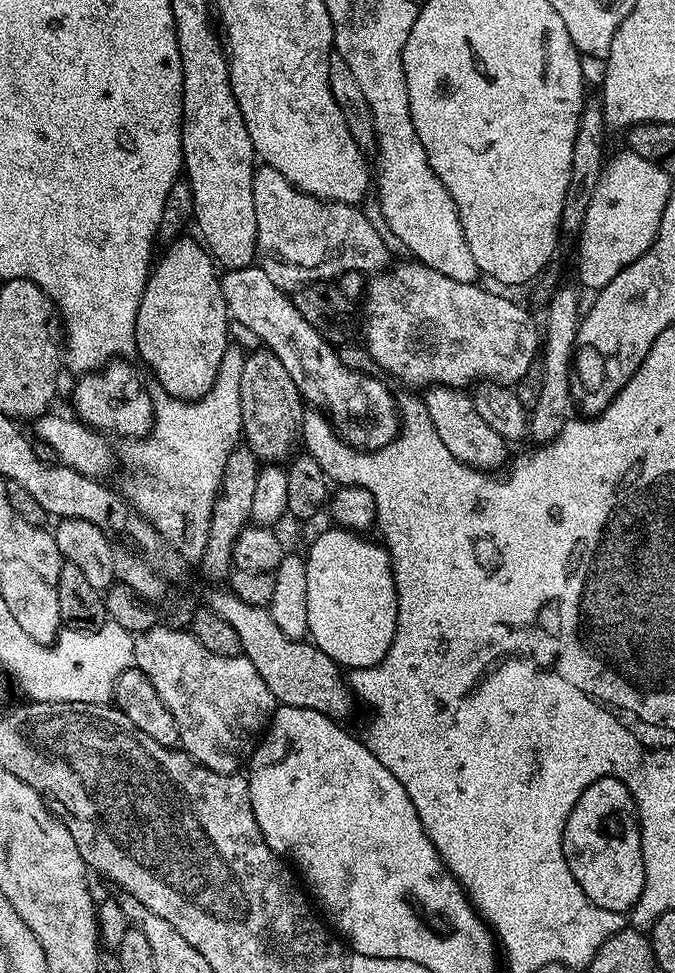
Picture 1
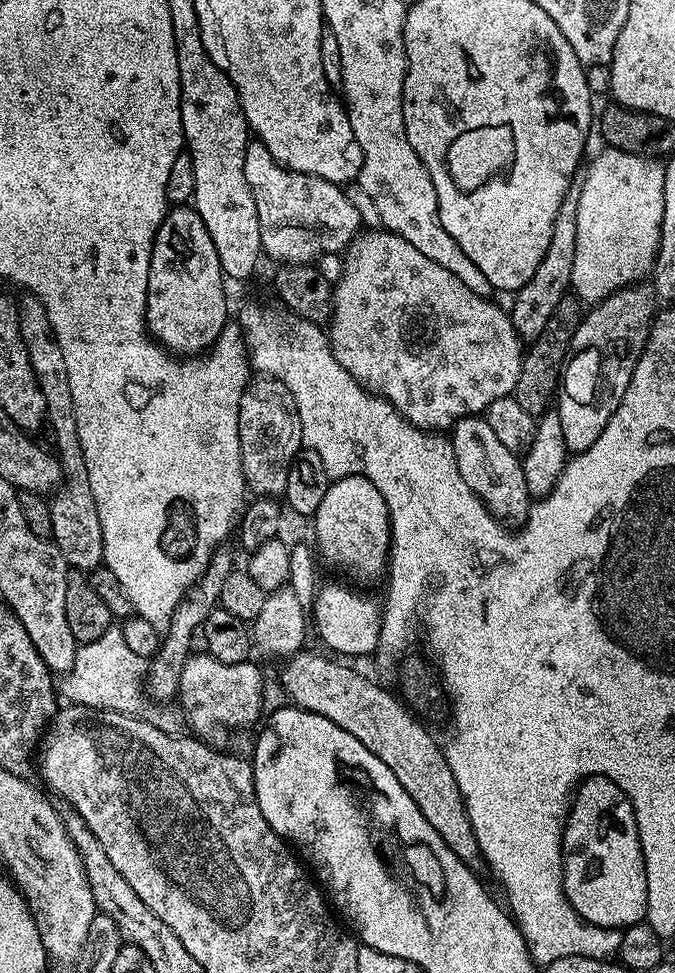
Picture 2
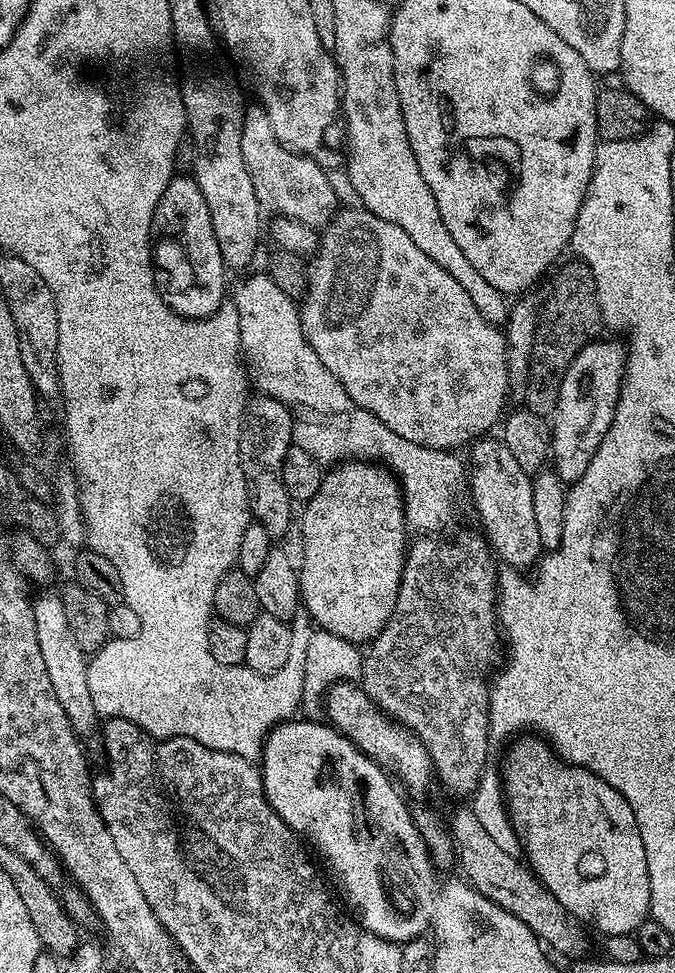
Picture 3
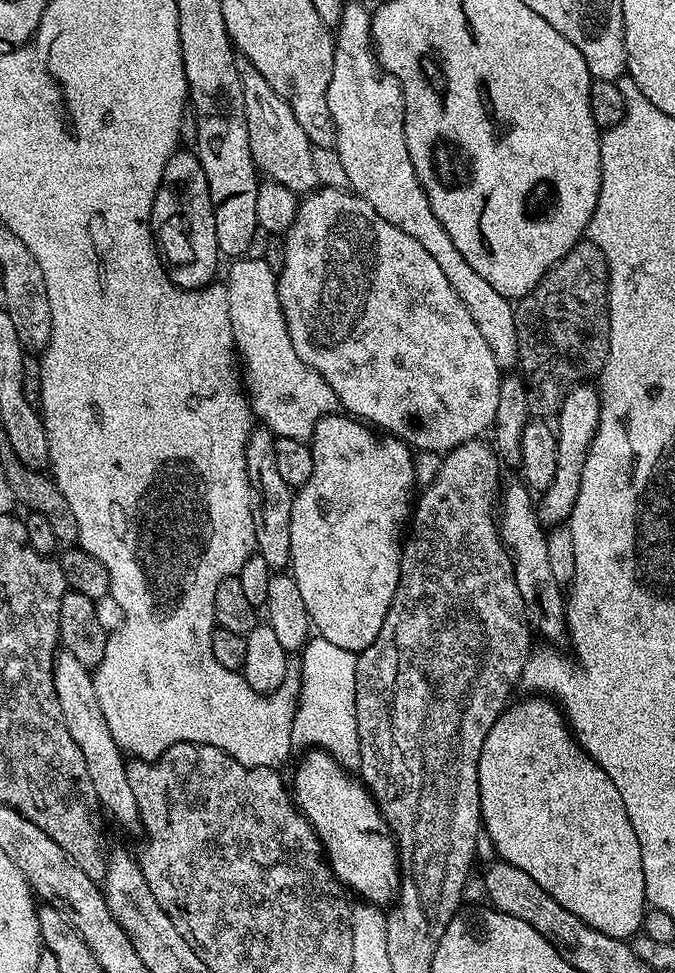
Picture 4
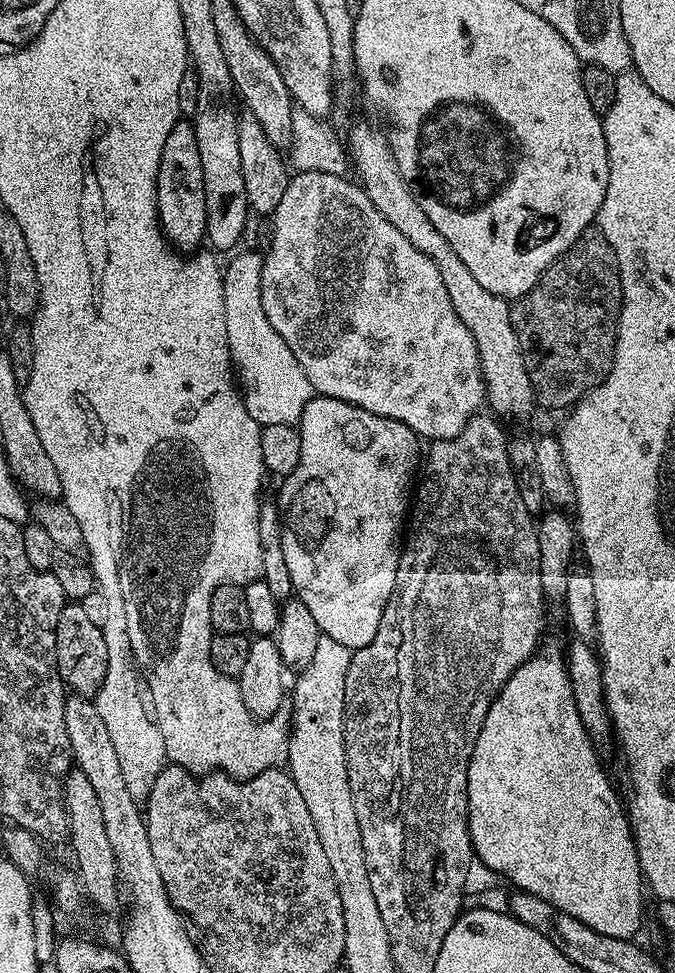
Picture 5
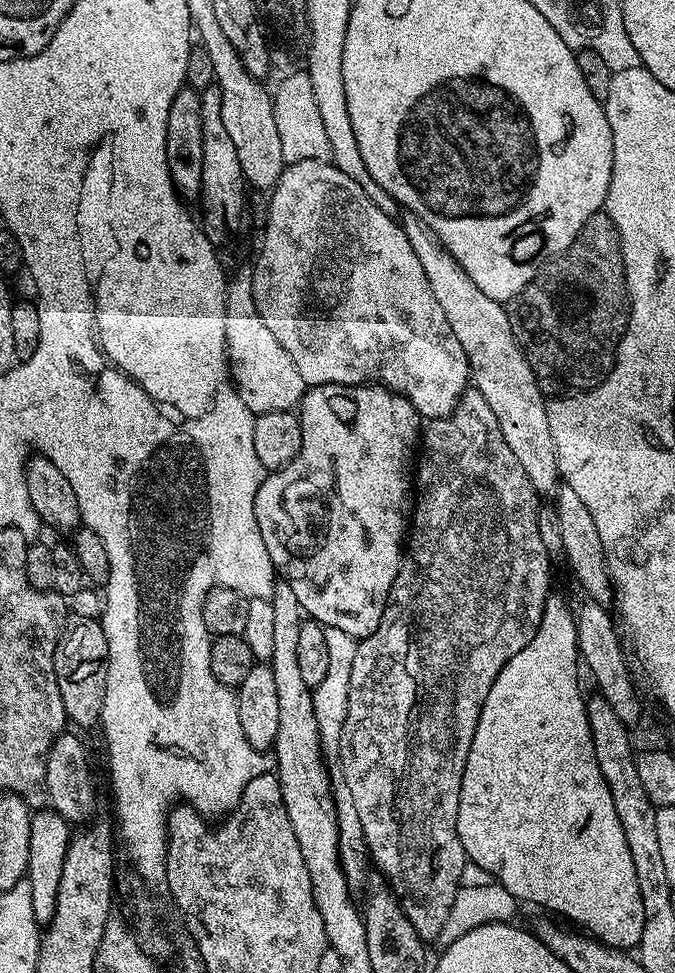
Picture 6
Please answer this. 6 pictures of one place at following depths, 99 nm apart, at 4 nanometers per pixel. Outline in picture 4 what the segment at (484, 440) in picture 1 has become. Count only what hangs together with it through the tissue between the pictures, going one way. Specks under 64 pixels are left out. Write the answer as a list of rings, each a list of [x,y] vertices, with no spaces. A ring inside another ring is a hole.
[[[523,483],[503,485],[498,496],[498,527],[504,547],[512,555],[514,578],[518,582],[518,592],[531,627],[539,635],[541,632],[548,639],[545,641],[549,645],[567,645],[569,638],[565,612],[566,596],[562,585],[554,578],[554,570],[550,570],[550,557],[546,554],[546,528],[536,516],[533,493]]]

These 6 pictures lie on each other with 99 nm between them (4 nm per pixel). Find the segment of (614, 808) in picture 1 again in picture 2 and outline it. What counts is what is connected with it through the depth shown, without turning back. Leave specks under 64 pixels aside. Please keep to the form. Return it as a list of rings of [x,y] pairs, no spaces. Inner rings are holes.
[[[590,776],[580,781],[570,800],[570,807],[564,822],[562,847],[564,850],[564,899],[570,902],[575,915],[599,928],[615,928],[617,930],[629,928],[632,924],[639,924],[647,917],[646,870],[644,869],[644,855],[642,854],[640,835],[636,825],[636,810],[632,808],[632,801],[628,799],[628,795],[616,785],[614,780],[608,779],[607,776]]]

